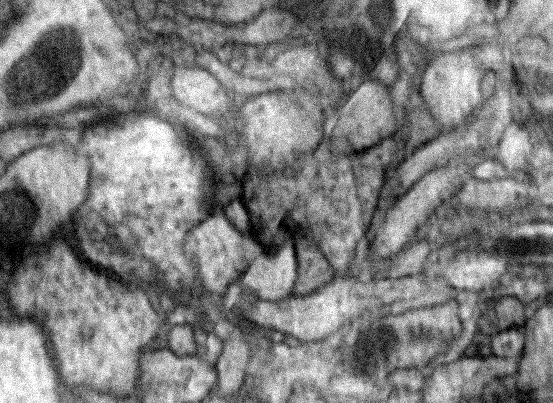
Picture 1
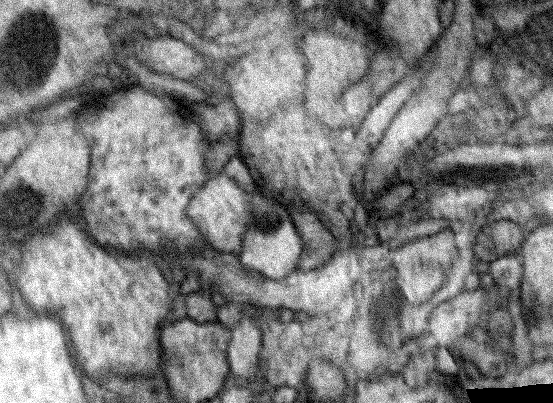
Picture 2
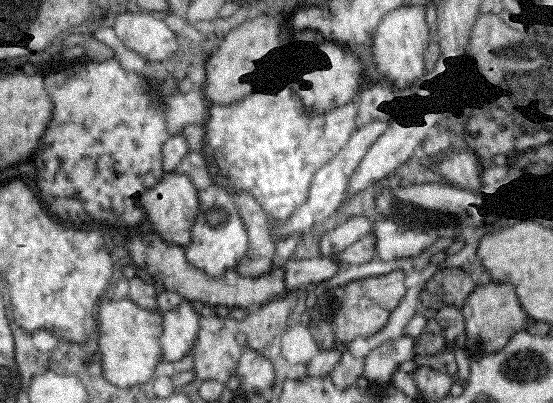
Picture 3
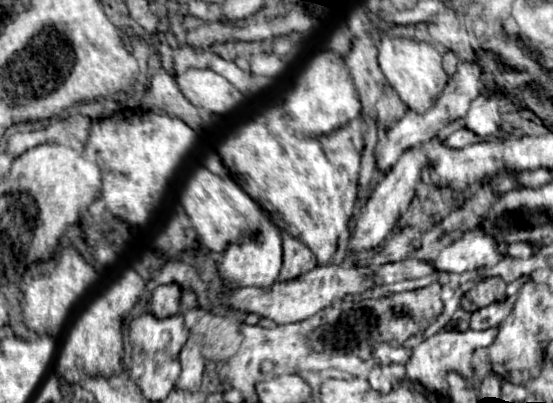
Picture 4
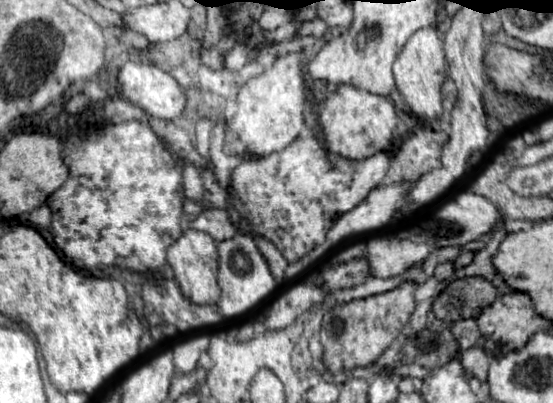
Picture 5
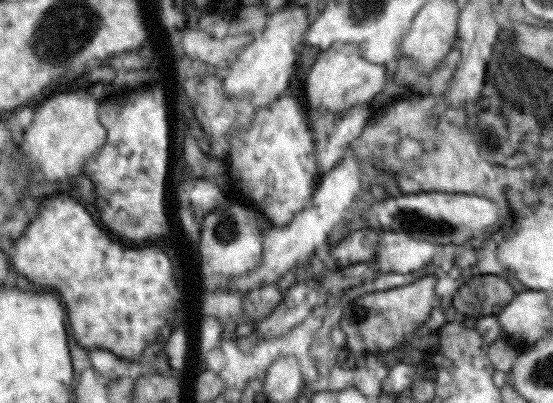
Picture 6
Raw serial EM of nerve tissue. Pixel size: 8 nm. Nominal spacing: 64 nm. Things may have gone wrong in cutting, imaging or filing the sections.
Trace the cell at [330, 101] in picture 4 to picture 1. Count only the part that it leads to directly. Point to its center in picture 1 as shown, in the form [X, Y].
[366, 113]

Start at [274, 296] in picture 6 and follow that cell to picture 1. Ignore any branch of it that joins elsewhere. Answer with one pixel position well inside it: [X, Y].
[314, 273]

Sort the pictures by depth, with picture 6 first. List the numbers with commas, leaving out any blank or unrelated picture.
6, 5, 3, 2, 1, 4

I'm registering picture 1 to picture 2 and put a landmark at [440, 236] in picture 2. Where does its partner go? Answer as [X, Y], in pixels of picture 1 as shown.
[443, 304]

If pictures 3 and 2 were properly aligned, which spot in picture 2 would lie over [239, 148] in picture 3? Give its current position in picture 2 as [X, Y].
[276, 153]

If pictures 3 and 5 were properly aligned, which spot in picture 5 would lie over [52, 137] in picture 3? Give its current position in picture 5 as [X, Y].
[65, 197]

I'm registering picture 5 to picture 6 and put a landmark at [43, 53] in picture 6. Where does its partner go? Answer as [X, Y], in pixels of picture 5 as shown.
[11, 77]

